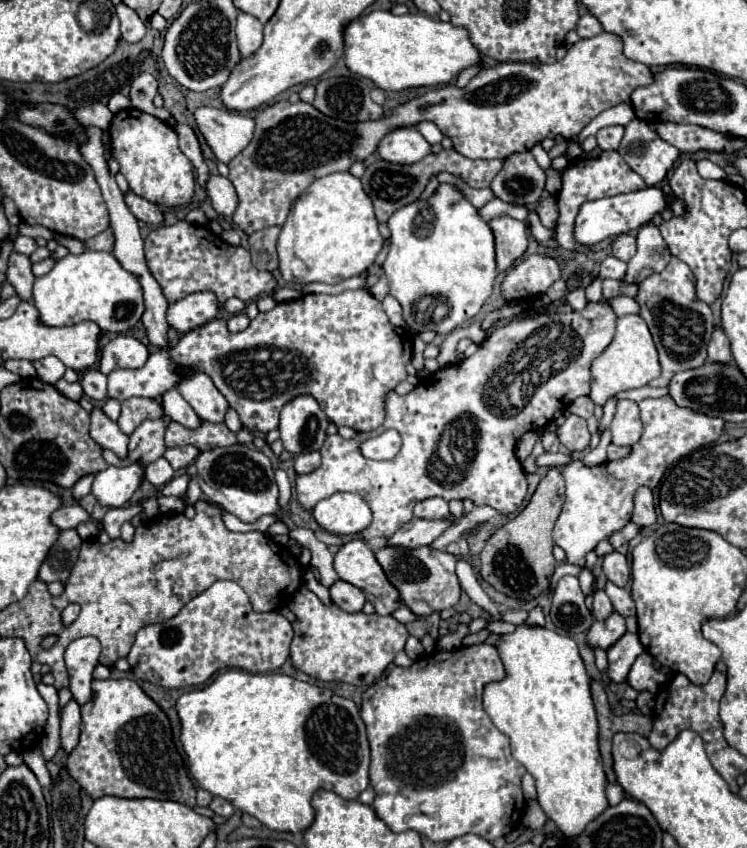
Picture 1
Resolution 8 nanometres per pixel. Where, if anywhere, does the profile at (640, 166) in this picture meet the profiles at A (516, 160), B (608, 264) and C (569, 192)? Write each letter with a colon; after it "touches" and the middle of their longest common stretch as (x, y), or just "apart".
A: apart
B: apart
C: touches (631, 168)

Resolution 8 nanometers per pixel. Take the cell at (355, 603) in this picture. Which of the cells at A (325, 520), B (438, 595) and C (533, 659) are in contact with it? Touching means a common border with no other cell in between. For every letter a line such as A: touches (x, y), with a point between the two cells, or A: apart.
A: apart
B: apart
C: apart

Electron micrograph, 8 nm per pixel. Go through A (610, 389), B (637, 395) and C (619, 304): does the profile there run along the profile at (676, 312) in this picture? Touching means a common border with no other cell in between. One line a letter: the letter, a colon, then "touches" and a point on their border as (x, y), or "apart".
A: touches (654, 346)
B: touches (657, 387)
C: touches (638, 305)

